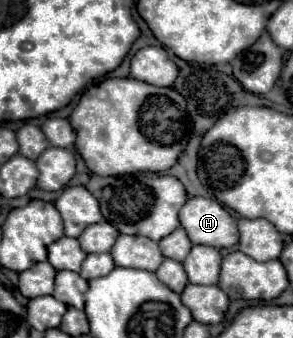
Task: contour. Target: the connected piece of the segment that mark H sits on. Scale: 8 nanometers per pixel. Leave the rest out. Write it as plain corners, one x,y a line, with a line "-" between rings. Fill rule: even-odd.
189,198
179,210
179,220
193,244
231,248
239,240
237,220
213,198

